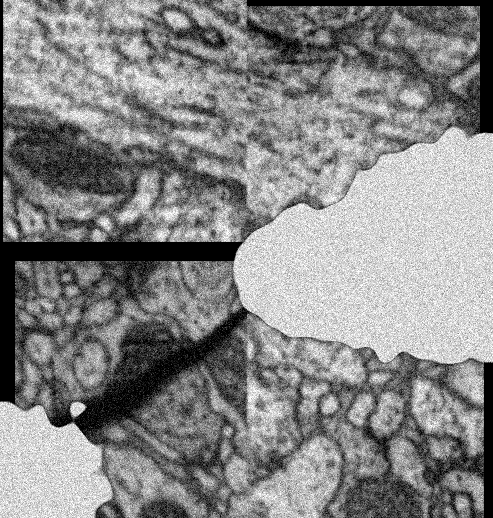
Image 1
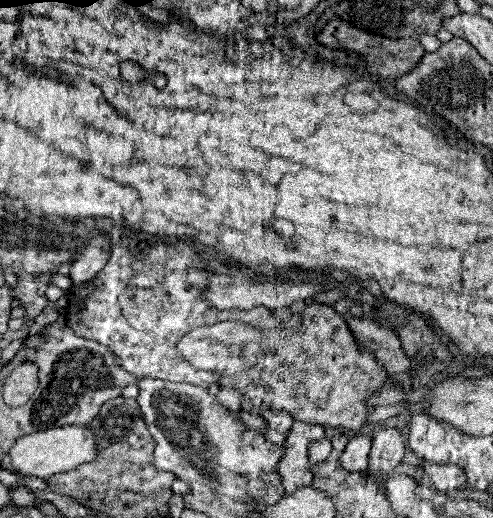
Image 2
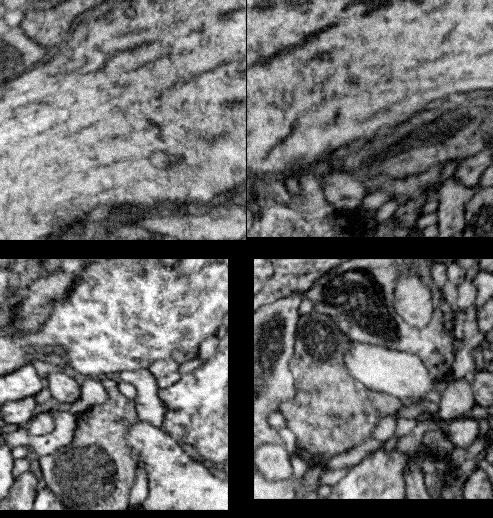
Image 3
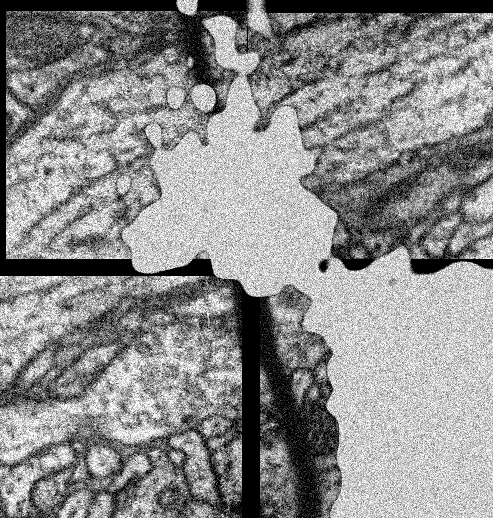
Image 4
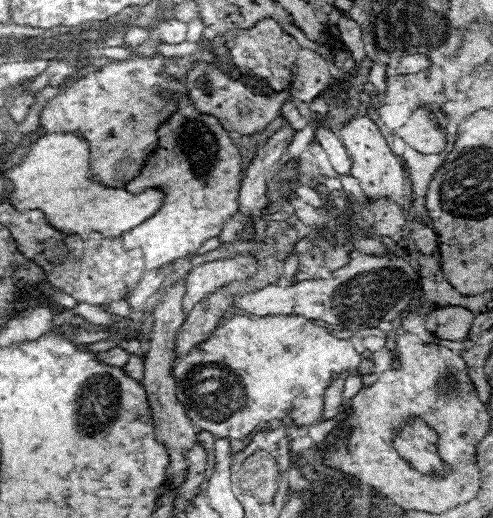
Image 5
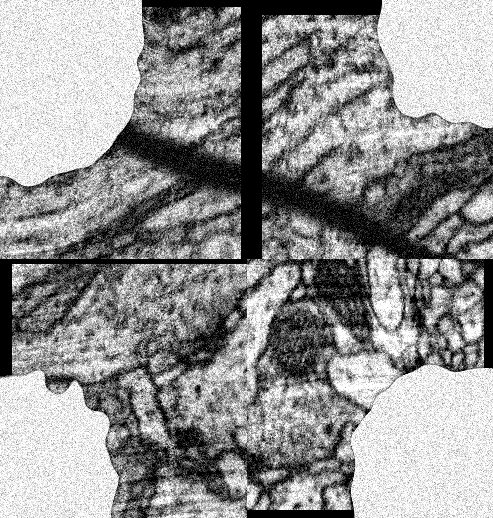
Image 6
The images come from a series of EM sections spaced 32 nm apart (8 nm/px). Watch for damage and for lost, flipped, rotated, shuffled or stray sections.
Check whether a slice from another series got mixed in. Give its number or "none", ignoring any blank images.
5

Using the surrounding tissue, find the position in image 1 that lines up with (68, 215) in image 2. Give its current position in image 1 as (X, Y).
(116, 146)

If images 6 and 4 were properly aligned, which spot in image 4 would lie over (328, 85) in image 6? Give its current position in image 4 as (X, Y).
(310, 101)

